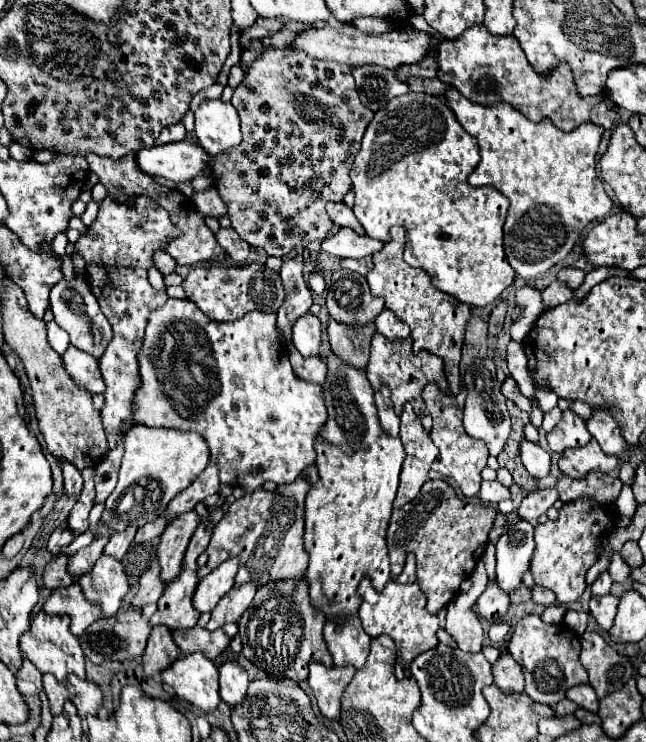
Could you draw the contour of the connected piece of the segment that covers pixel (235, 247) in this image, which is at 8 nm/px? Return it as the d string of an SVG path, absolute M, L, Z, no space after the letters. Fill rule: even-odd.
M221 228L221 230L217 232L217 242L219 242L219 244L223 246L223 250L233 258L235 264L245 266L245 264L249 262L251 246L249 246L245 240L241 240L233 228L227 228L227 230Z

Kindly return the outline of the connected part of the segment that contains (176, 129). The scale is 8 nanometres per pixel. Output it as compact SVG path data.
M179 122L179 124L171 124L167 128L163 128L163 132L159 134L159 138L155 140L155 144L171 144L171 142L177 142L177 140L185 140L185 126Z

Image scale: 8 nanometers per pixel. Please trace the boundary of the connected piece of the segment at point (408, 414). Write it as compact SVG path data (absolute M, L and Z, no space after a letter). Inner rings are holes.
M405 404L401 412L401 442L407 458L403 462L401 482L393 508L403 508L403 504L411 502L419 494L421 486L427 480L431 462L437 458L437 448L431 436L423 430L411 404Z

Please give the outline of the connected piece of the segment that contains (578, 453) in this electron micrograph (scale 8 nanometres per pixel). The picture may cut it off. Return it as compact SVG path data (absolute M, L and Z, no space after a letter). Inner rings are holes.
M591 438L589 444L585 444L583 448L569 448L561 454L559 460L559 468L563 474L571 476L571 478L583 478L587 476L591 470L599 470L599 472L613 472L619 466L617 456L607 456L597 440Z

